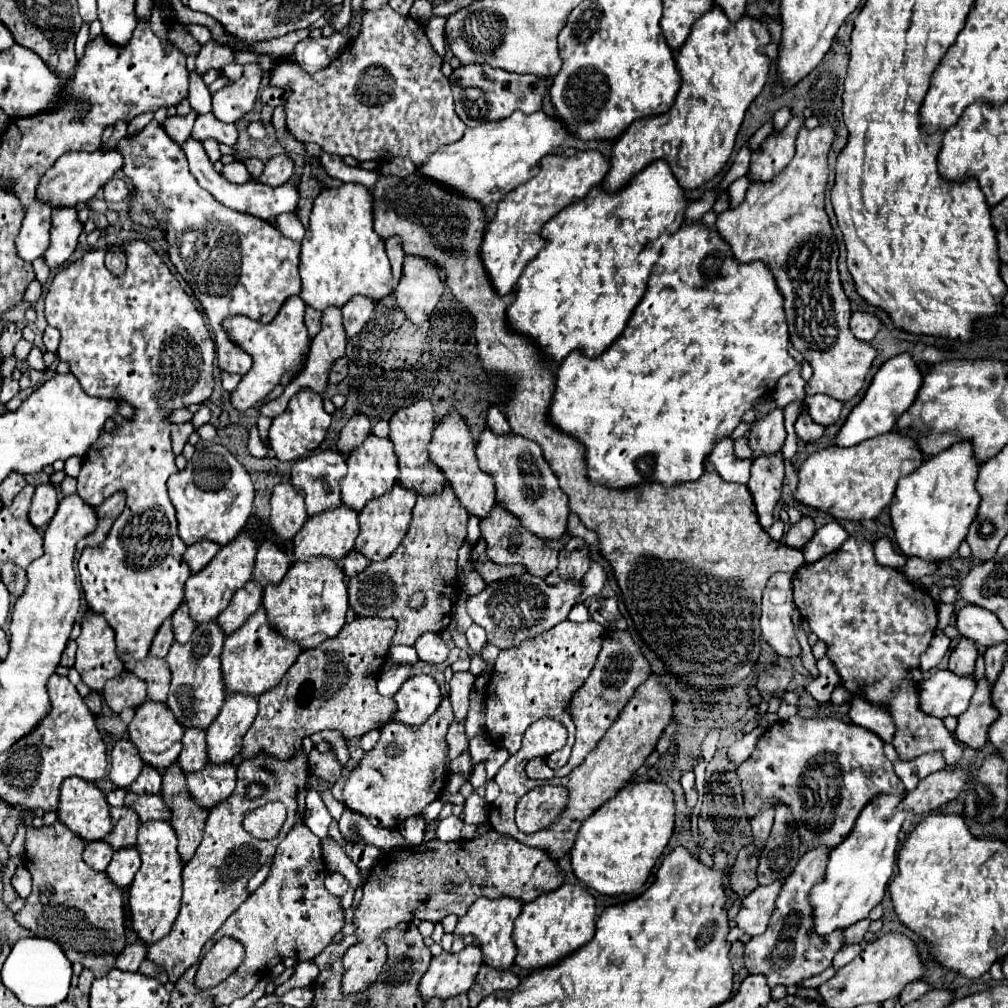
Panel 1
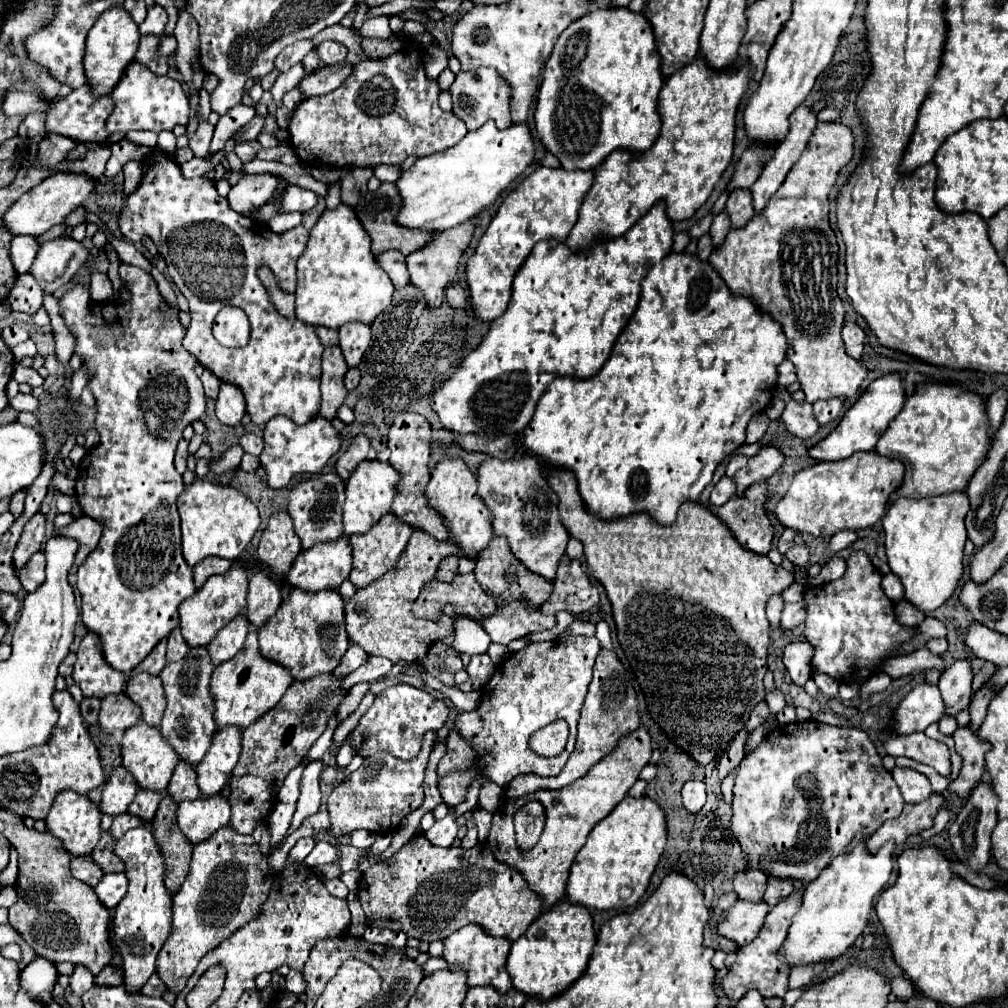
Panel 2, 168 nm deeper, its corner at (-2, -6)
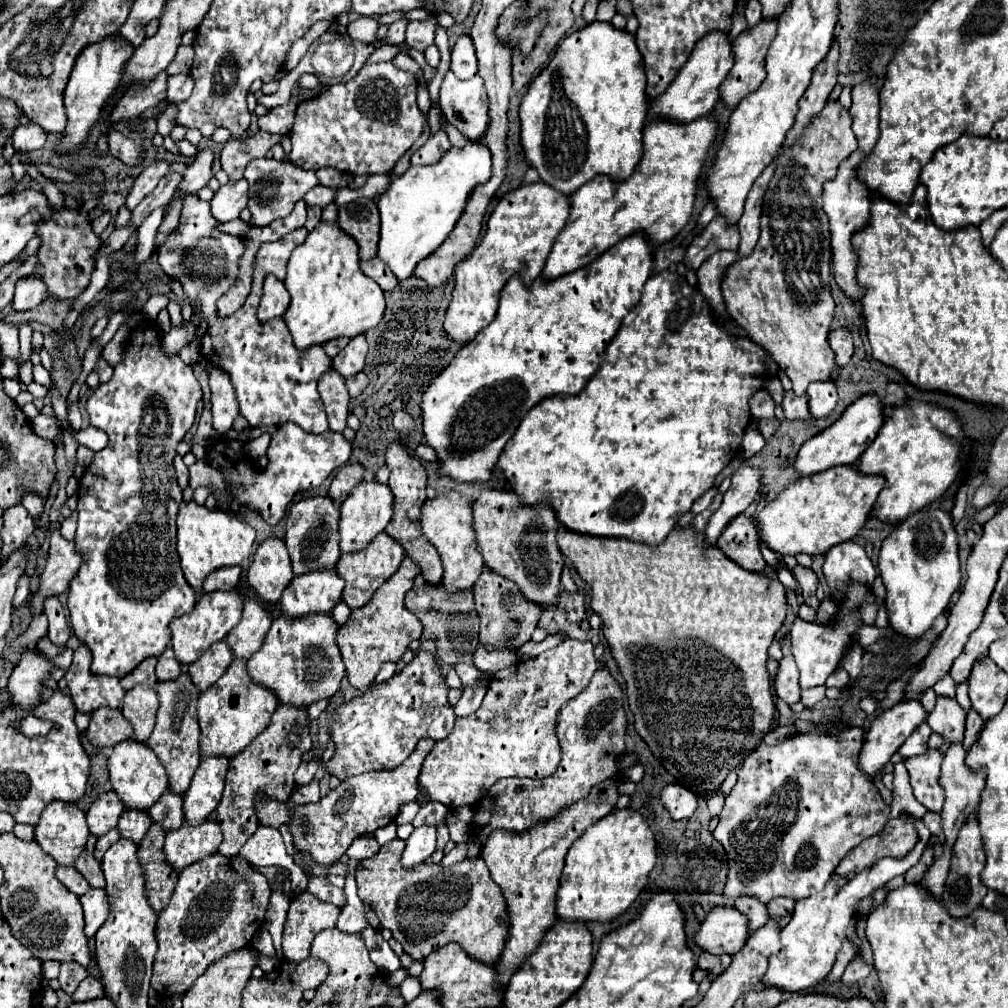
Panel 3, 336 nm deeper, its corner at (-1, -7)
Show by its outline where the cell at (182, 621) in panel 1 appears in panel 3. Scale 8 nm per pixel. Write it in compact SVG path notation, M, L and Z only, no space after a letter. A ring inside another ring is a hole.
M168 647L160 657L158 657L158 665L156 665L156 677L158 681L174 681L176 675L182 673L182 665L176 661L172 647Z

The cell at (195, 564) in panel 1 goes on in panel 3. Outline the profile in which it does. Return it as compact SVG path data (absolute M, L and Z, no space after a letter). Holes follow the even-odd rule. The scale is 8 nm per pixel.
M224 567L224 569L210 573L208 579L204 581L204 593L236 589L236 585L240 581L240 573L242 573L240 567Z

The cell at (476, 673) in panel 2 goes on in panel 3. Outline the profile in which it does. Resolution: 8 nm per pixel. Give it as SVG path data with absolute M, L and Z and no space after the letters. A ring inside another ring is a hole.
M484 683L476 685L476 687L464 687L464 693L462 693L460 701L454 705L456 717L468 717L470 713L474 713L484 699L484 691L486 691Z

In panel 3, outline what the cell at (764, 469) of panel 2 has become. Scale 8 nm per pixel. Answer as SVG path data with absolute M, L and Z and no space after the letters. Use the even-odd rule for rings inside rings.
M740 467L732 473L732 485L724 493L722 505L712 513L708 527L706 527L706 545L716 545L720 533L726 525L746 511L746 507L756 499L760 491L760 469L754 467Z

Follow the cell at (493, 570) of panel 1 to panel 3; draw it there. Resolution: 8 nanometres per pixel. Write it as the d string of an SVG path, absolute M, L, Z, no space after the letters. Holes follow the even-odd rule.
M422 585L418 589L410 589L404 599L404 607L418 617L422 623L422 637L430 639L436 645L436 653L444 663L472 663L474 651L478 647L478 615L474 609L474 597L470 591L446 593L440 585Z

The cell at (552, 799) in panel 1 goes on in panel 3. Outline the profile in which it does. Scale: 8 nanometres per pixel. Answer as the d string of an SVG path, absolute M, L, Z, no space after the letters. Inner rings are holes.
M394 839L380 847L380 851L364 859L356 865L356 885L358 885L358 897L362 899L366 907L366 917L372 923L374 929L390 929L394 939L402 943L404 953L412 953L414 961L424 961L432 951L448 945L458 943L470 957L474 957L480 963L492 965L498 961L504 941L508 935L508 913L504 905L504 897L500 893L500 887L492 881L488 867L480 857L476 859L464 859L462 863L456 863L452 867L440 867L440 865L416 865L412 869L402 869L400 857L404 851L404 841Z

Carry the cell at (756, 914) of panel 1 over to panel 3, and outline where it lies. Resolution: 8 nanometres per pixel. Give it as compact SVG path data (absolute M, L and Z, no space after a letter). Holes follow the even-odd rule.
M714 907L700 929L694 933L694 943L712 955L734 955L746 943L748 919L730 907Z

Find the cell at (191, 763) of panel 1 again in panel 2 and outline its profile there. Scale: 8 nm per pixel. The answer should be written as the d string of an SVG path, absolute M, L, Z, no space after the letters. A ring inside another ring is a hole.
M179 760L179 766L175 768L175 774L173 774L167 790L175 802L199 798L201 790L197 788L197 770L189 768L189 764Z

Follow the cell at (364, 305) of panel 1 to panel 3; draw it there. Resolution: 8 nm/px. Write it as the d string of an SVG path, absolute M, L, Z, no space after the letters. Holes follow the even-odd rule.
M356 335L350 339L350 343L334 357L334 369L342 377L352 377L364 369L364 359L366 359L366 339L364 335Z

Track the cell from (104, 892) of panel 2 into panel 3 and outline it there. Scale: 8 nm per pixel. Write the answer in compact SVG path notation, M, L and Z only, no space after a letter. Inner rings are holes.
M88 889L80 897L82 909L84 909L84 935L88 939L94 937L94 933L100 929L104 919L108 917L108 903L106 903L106 893L104 889Z

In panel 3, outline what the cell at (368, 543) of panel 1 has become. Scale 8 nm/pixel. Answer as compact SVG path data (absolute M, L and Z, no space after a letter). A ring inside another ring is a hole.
M380 533L364 551L342 555L336 565L336 573L346 581L346 587L342 591L342 601L350 609L364 607L372 599L376 589L398 571L402 559L404 559L404 549L394 539L390 539L386 533Z

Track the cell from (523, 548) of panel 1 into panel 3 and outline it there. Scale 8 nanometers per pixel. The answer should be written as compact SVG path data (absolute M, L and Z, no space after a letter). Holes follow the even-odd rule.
M484 569L472 593L474 593L476 611L480 617L480 645L492 645L494 649L518 651L526 641L530 641L532 631L538 625L542 607L524 601L522 593L518 593L518 587L512 581L506 581L504 577L492 573L490 569Z

